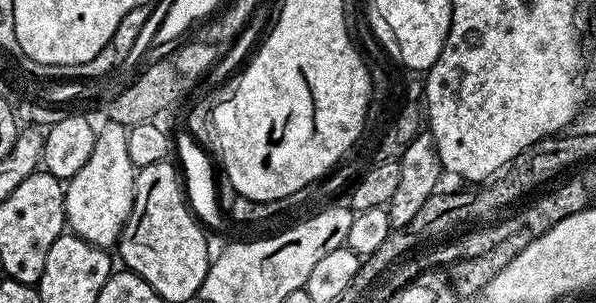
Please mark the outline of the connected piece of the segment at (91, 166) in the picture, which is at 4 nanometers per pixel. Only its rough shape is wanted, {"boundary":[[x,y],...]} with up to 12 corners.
{"boundary":[[126,126],[96,130],[68,180],[68,228],[91,245],[118,242],[137,170]]}

